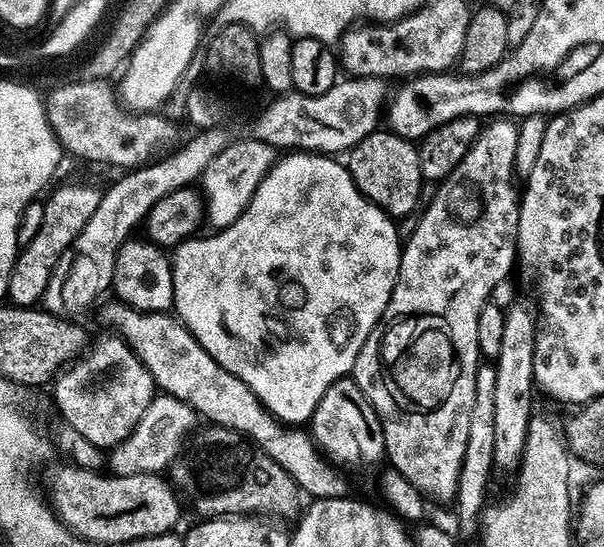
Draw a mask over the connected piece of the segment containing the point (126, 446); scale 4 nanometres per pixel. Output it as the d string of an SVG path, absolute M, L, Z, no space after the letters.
M158 395L150 403L146 415L142 415L142 423L138 423L130 439L122 442L117 449L111 450L111 472L117 477L129 477L151 473L160 475L171 470L176 458L184 452L190 438L197 432L196 421L198 422L198 414L185 401Z

